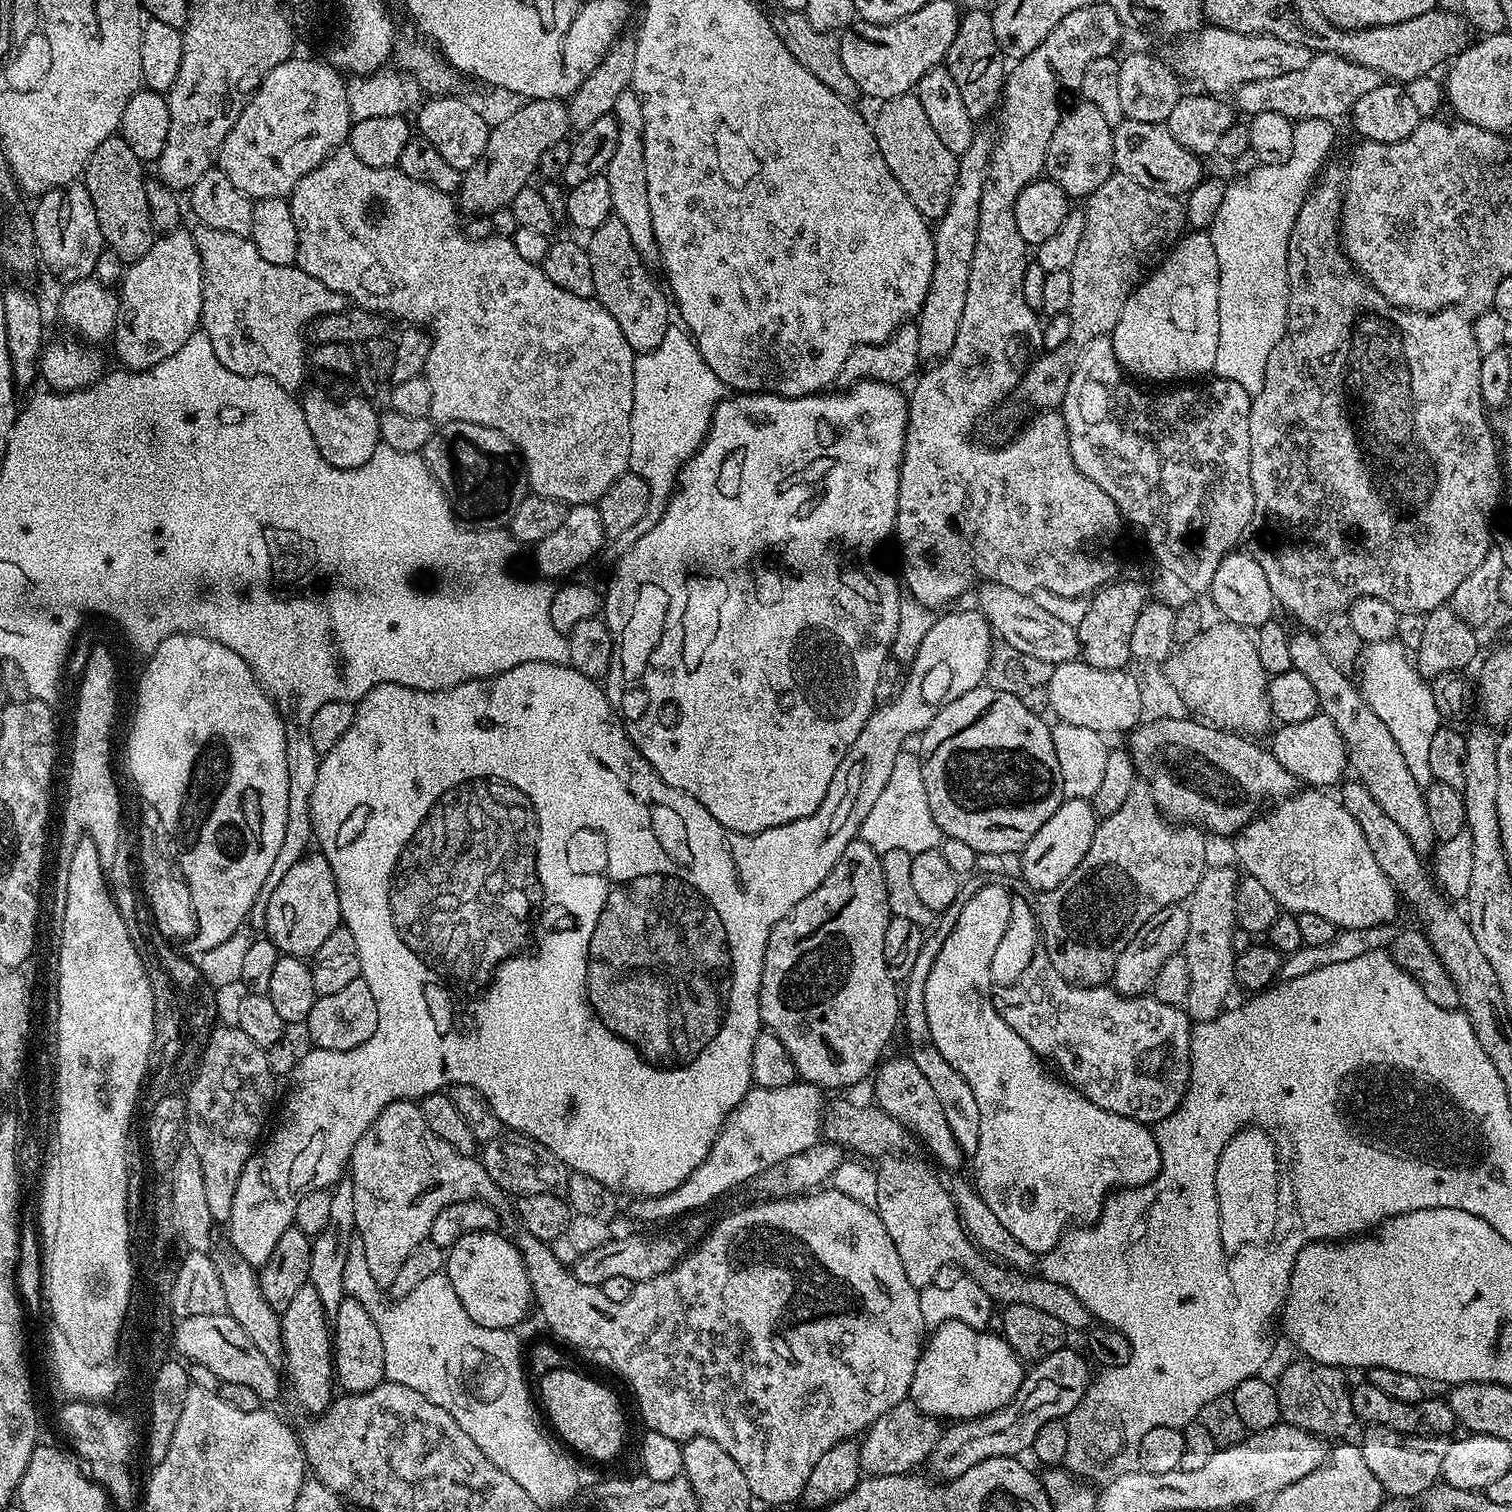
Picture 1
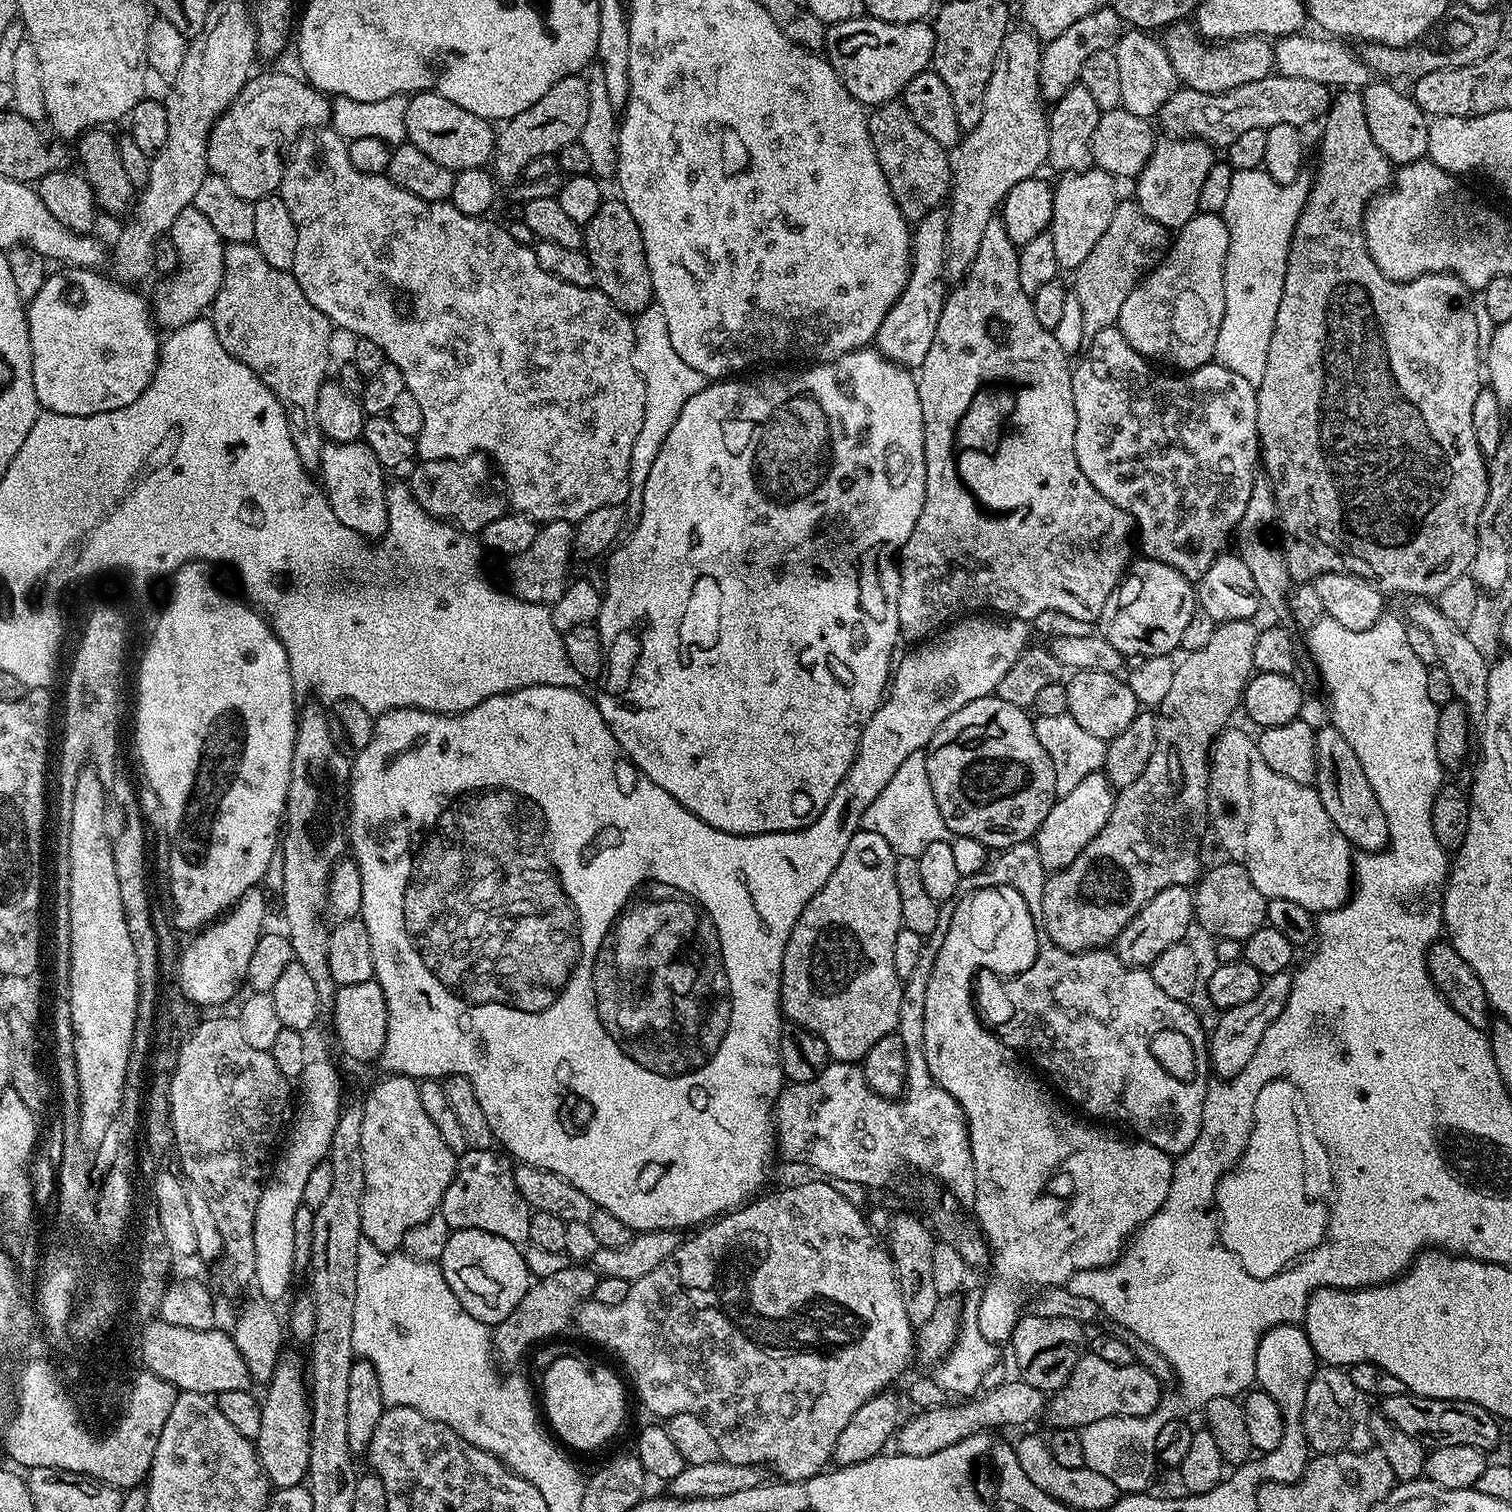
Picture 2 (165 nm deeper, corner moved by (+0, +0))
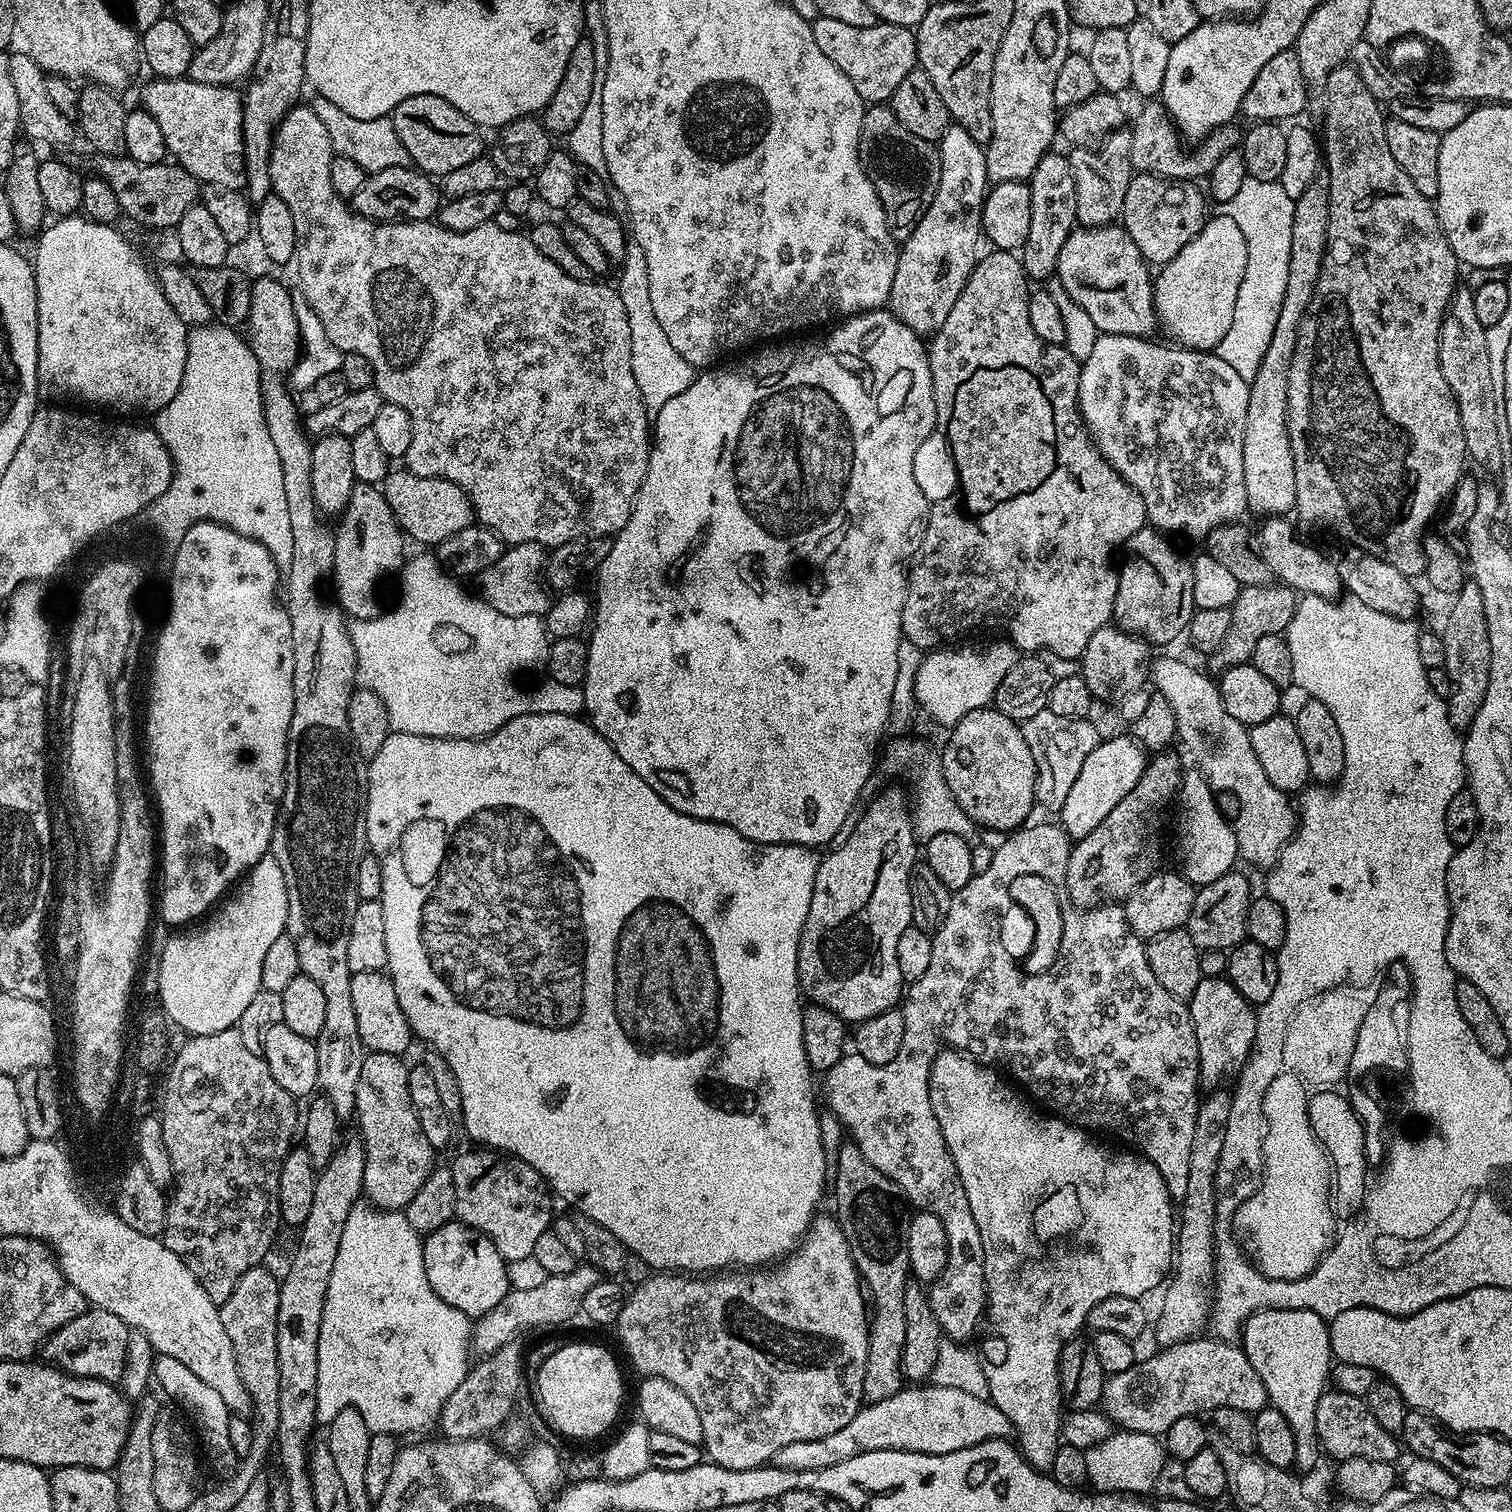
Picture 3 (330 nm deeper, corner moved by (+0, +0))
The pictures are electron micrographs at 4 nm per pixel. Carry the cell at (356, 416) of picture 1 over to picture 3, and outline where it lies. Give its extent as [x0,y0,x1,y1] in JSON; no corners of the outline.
[331,483,406,620]

